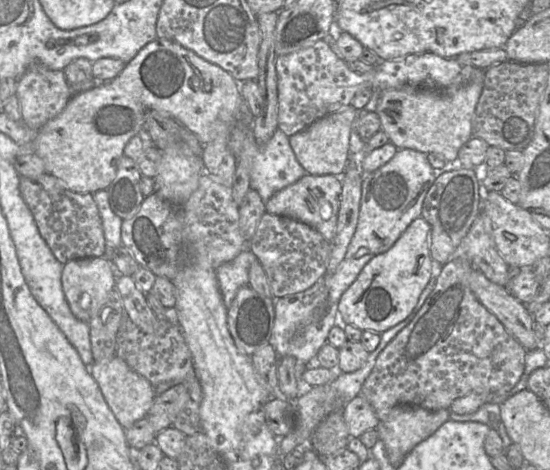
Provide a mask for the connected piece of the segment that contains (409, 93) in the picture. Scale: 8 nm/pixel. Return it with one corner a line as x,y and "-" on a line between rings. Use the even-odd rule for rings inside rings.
464,66
445,89
404,85
383,90
375,111
381,121
381,130
397,149
433,153
442,155
446,161
454,161
458,159
460,148
473,137
473,119
484,81
485,70

